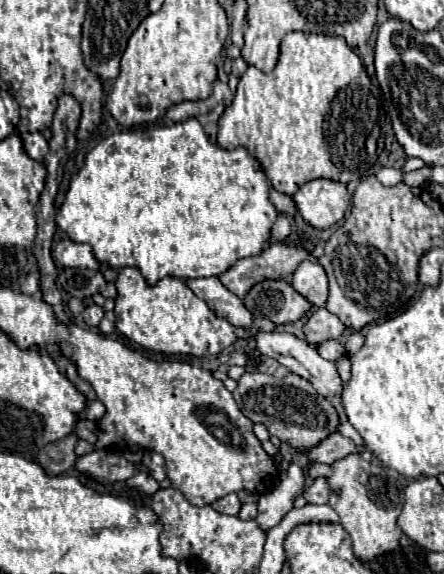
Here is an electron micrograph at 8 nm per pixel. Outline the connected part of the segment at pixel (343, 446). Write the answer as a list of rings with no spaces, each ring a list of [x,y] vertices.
[[[331,433],[329,437],[325,437],[319,445],[315,445],[313,449],[307,449],[305,455],[309,461],[317,461],[317,463],[333,463],[337,459],[347,457],[349,453],[355,453],[355,443],[339,433]]]

